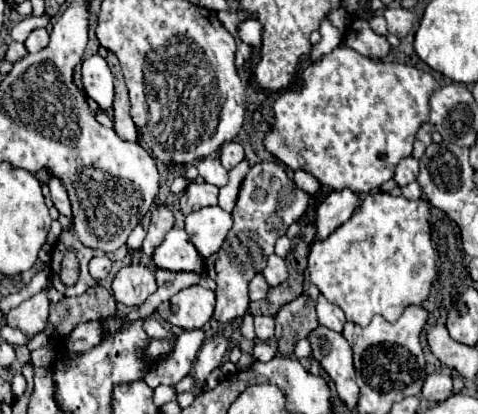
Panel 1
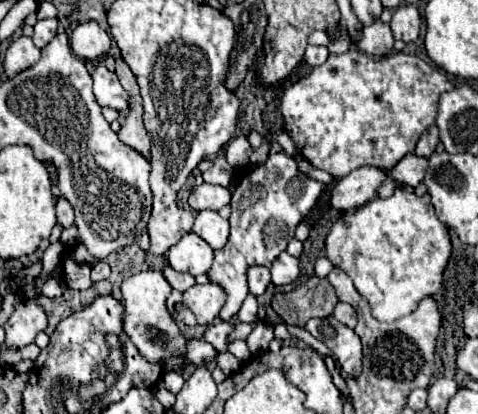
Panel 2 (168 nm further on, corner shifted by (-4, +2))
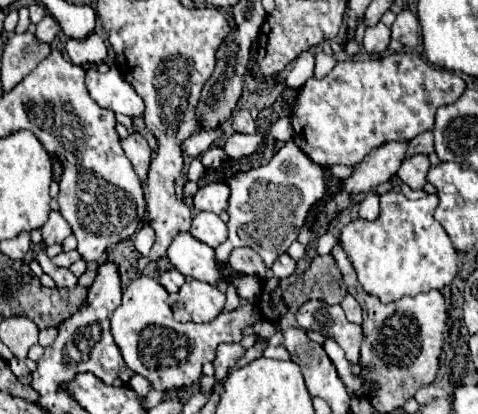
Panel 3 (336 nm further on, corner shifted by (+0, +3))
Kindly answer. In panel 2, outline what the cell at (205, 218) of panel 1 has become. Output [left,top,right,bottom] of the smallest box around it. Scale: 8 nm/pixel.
[193,209,229,249]

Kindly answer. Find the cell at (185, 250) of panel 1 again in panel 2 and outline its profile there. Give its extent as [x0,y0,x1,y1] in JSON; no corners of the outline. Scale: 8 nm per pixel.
[167,233,213,277]

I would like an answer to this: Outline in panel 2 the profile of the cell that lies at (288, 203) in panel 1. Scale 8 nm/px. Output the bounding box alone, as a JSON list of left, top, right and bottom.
[209,153,325,321]

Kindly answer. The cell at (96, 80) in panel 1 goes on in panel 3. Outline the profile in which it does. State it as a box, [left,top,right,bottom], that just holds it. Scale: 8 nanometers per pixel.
[85,68,145,116]

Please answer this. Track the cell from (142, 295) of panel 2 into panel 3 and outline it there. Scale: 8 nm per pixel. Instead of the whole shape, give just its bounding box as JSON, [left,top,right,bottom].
[111,276,261,392]

